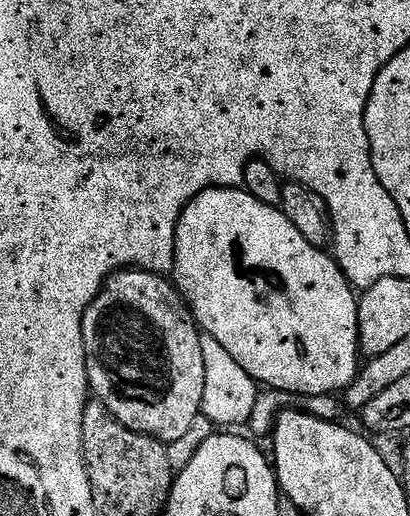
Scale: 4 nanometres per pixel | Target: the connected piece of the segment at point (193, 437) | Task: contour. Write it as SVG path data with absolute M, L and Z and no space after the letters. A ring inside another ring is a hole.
M207 336L202 337L202 364L206 364L202 414L195 418L189 431L181 439L167 445L167 456L174 472L186 468L196 455L198 448L214 433L212 422L217 422L220 425L217 427L220 428L240 428L236 426L250 421L252 413L256 410L257 382L246 372L246 368L242 368L242 364L238 364L238 360L234 360L234 356L230 356L230 352L226 352L226 348L222 348L222 344L218 344L218 340Z

